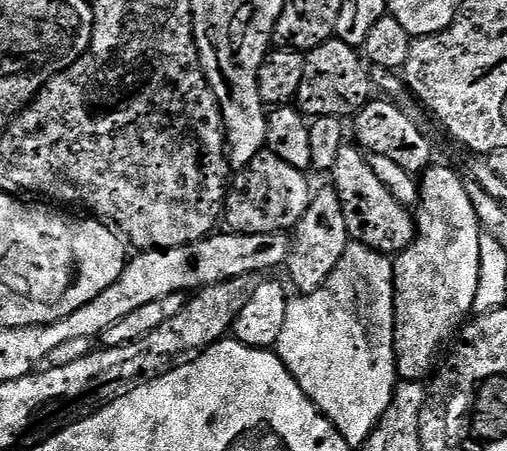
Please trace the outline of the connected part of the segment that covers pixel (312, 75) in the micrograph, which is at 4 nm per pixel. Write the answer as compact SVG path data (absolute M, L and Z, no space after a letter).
M334 36L330 41L318 44L313 50L307 51L302 84L294 99L295 108L309 119L351 119L359 114L360 109L373 97L374 78L372 82L367 69L369 70L369 67L361 51L357 47L346 44L342 39Z

